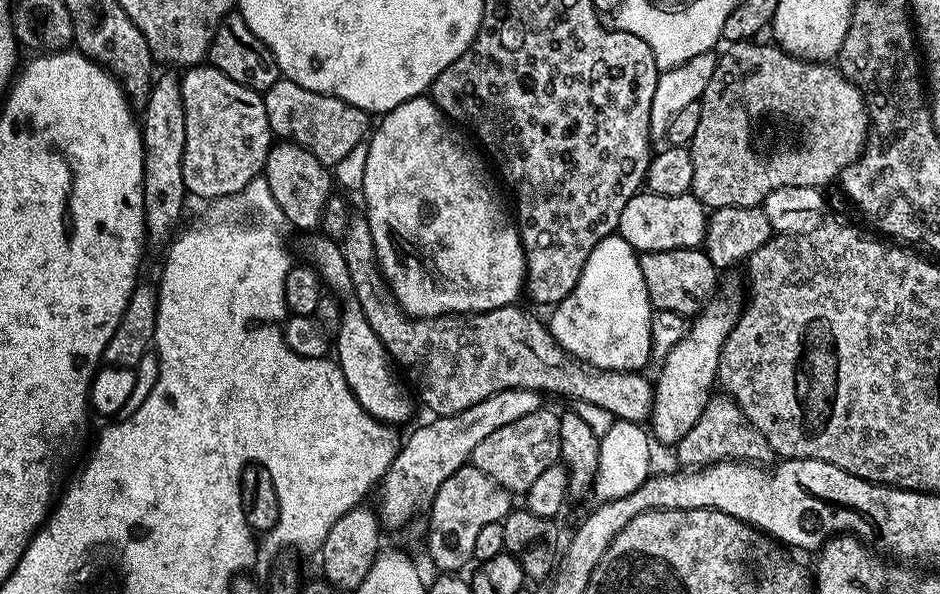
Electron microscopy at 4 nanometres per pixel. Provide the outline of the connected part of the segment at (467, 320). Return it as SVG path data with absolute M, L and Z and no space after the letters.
M353 211L349 215L348 229L344 239L339 241L339 246L346 258L346 270L350 270L352 289L362 306L362 314L366 314L366 322L370 322L374 334L378 334L393 361L402 369L419 403L421 400L432 414L453 416L462 410L470 410L470 406L478 406L478 402L490 398L490 394L498 394L511 388L529 388L541 394L553 392L556 396L566 396L569 401L581 399L591 405L602 406L617 420L644 422L651 417L653 385L649 377L647 380L640 372L615 372L580 363L552 337L552 332L543 319L540 321L538 317L523 312L520 306L455 316L409 316L402 311L394 294L388 289L384 275L380 273L374 238L370 234L368 218L363 211Z

